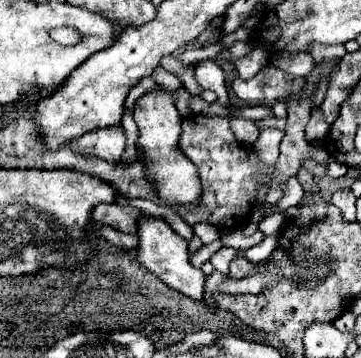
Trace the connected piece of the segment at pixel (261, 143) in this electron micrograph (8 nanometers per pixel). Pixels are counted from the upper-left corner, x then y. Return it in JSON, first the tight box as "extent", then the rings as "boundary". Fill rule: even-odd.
{"extent":[254,128,284,167],"boundary":[[[275,128],[261,129],[254,150],[260,159],[269,167],[274,167],[279,157],[279,145],[284,136],[284,131]]]}

